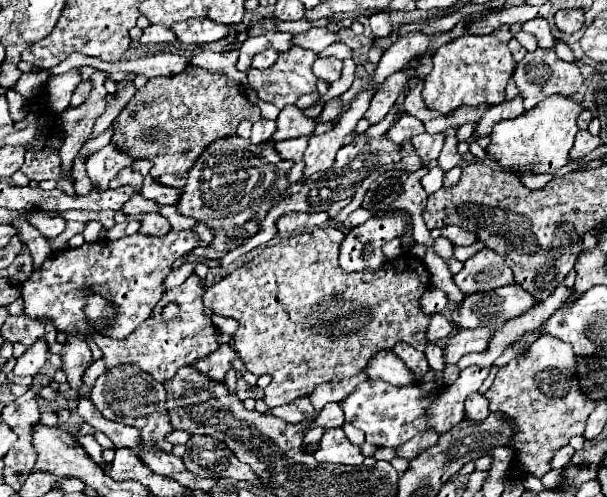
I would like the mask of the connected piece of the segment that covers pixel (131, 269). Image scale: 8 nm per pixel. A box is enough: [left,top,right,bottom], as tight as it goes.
[22,230,198,390]

